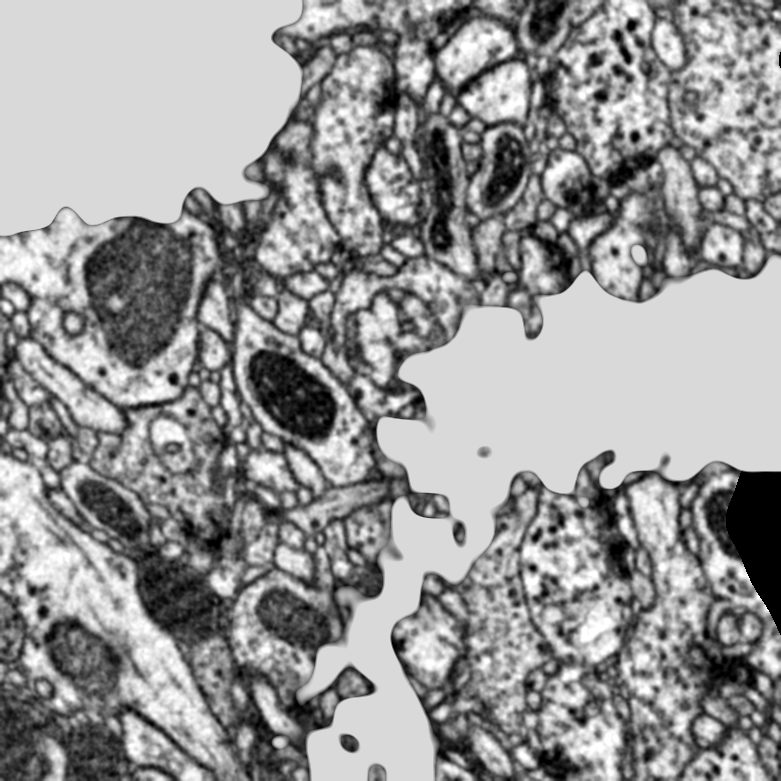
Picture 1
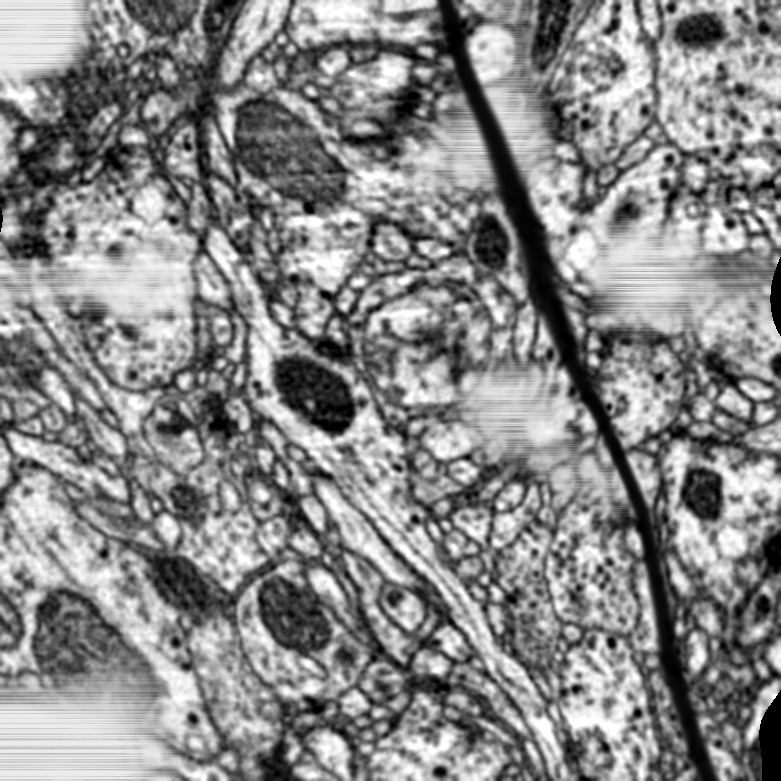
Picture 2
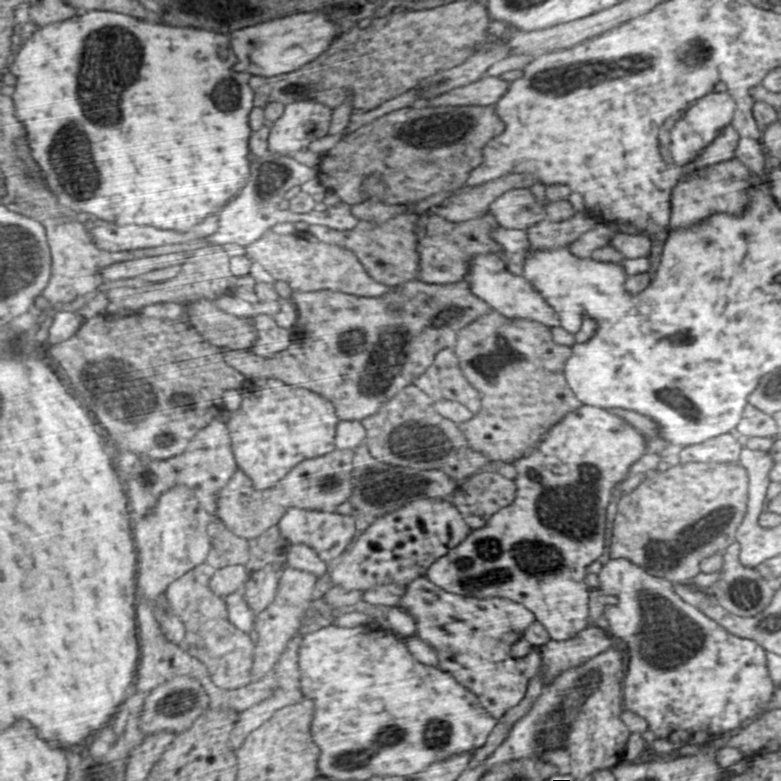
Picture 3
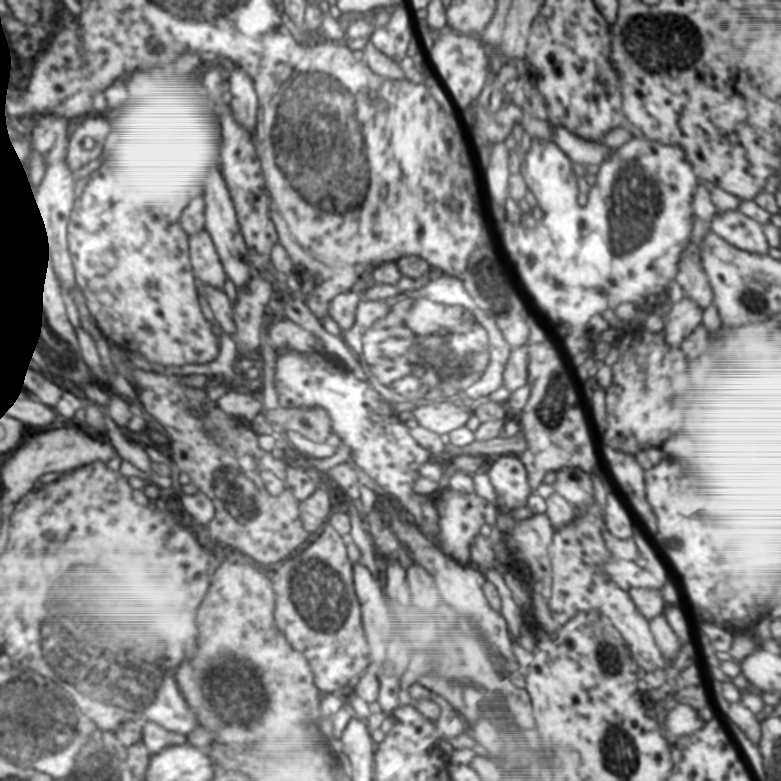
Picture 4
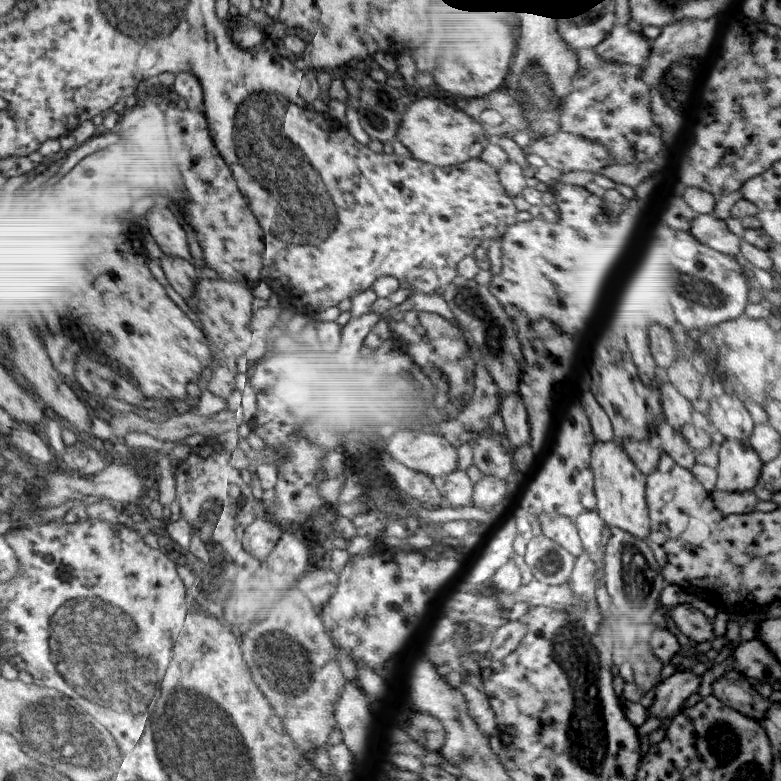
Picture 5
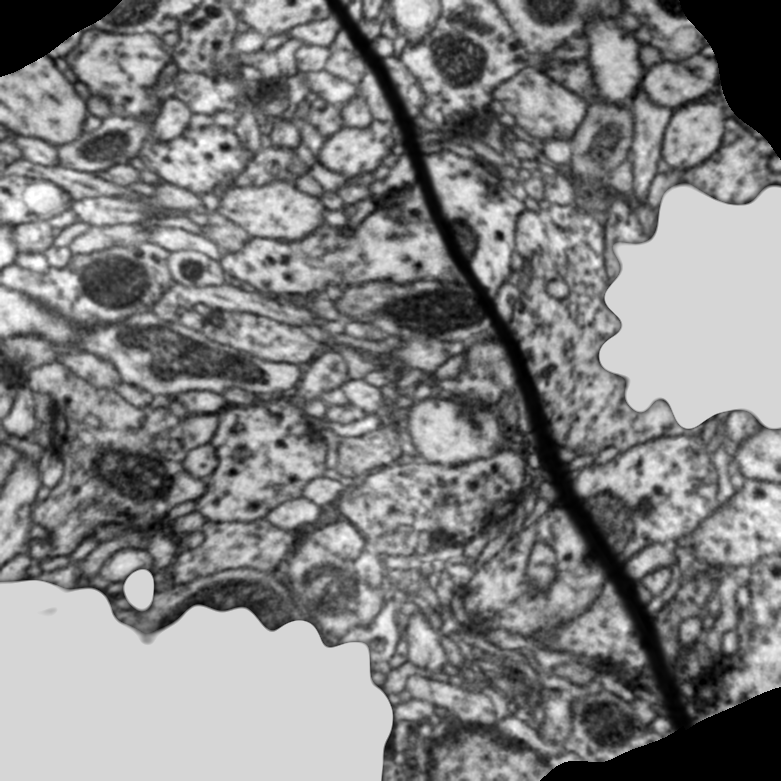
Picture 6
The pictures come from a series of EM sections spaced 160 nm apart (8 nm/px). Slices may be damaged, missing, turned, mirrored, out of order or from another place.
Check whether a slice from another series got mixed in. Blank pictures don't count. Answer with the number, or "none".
3

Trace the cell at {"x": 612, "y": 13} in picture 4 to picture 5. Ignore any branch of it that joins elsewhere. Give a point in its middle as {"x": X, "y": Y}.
{"x": 623, "y": 47}

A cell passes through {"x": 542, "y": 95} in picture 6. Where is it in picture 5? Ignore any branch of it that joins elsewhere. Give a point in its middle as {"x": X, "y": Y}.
{"x": 569, "y": 153}

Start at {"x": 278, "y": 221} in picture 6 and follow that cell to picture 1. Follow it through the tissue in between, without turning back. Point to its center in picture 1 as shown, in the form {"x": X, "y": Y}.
{"x": 669, "y": 665}

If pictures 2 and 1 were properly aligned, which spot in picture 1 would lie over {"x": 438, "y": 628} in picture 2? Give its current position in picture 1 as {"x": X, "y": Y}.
{"x": 405, "y": 631}

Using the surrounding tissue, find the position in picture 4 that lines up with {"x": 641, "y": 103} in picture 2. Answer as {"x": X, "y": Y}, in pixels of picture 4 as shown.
{"x": 618, "y": 100}

